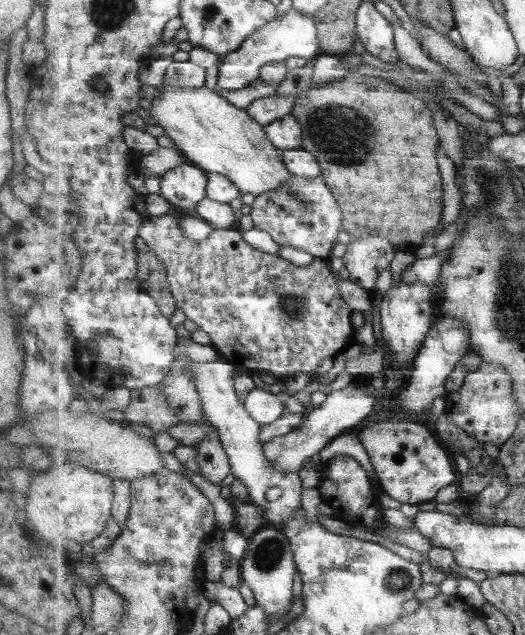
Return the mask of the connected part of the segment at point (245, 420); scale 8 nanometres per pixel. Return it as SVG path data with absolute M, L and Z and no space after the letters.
M220 359L211 362L192 362L193 372L198 395L202 401L205 418L209 420L218 430L219 437L224 444L231 462L233 478L242 479L249 488L251 502L262 508L267 525L281 527L283 522L293 515L294 511L301 509L302 480L297 472L286 472L273 468L267 460L263 451L264 444L261 444L259 434L263 425L258 424L243 404L238 400L238 394L234 390L234 375L237 366Z

